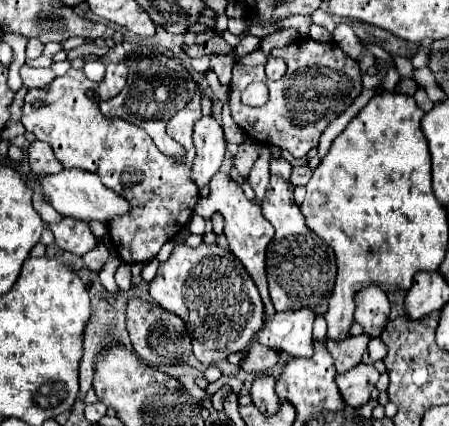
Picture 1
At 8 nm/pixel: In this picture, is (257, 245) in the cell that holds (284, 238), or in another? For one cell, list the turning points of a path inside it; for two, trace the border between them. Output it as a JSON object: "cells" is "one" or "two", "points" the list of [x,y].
{"cells":"two","points":[[260,204],[263,215],[274,227],[274,237],[269,243],[266,252],[266,276],[271,301],[276,312]]}

